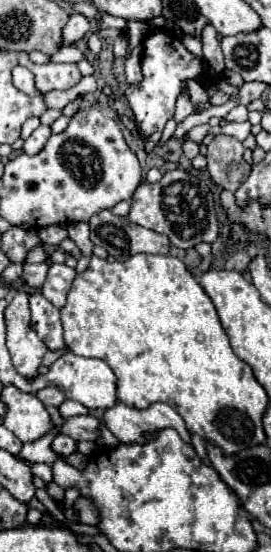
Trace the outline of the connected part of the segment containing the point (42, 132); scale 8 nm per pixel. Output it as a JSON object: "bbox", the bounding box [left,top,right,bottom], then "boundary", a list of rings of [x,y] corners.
{"bbox":[23,125,51,155],"boundary":[[[39,125],[39,127],[33,131],[33,135],[25,141],[23,153],[27,153],[27,155],[39,153],[39,151],[45,147],[45,143],[47,143],[49,137],[51,137],[51,129],[45,127],[45,125]]]}

